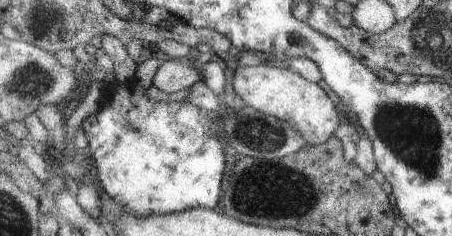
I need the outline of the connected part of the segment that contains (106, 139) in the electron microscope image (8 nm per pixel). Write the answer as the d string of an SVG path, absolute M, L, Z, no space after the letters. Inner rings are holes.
M137 79L130 80L129 82L125 82L124 84L120 81L116 81L113 84L109 85L108 87L105 87L105 95L103 95L102 89L102 97L99 106L102 107L102 109L100 109L100 113L96 111L94 114L88 116L84 121L82 121L82 124L84 125L84 131L88 133L88 139L90 139L88 154L92 156L95 167L97 168L97 178L101 183L101 187L106 191L106 193L109 195L110 198L114 198L114 201L122 203L122 207L124 207L126 211L132 211L132 213L138 214L138 217L148 217L151 213L188 213L190 209L202 209L202 207L204 207L204 209L216 209L216 207L218 207L218 203L221 203L222 197L222 179L224 179L226 167L228 163L230 163L230 159L228 159L228 148L225 146L224 139L222 139L222 137L220 136L219 128L217 128L215 114L212 114L203 108L196 107L196 105L192 105L190 101L188 102L186 102L185 100L182 100L180 102L154 101L154 99L152 99L152 97L148 95L148 89L146 89L146 87L142 87L141 82L138 81ZM104 98L107 98L108 101L106 101L104 105L101 105L101 101Z

